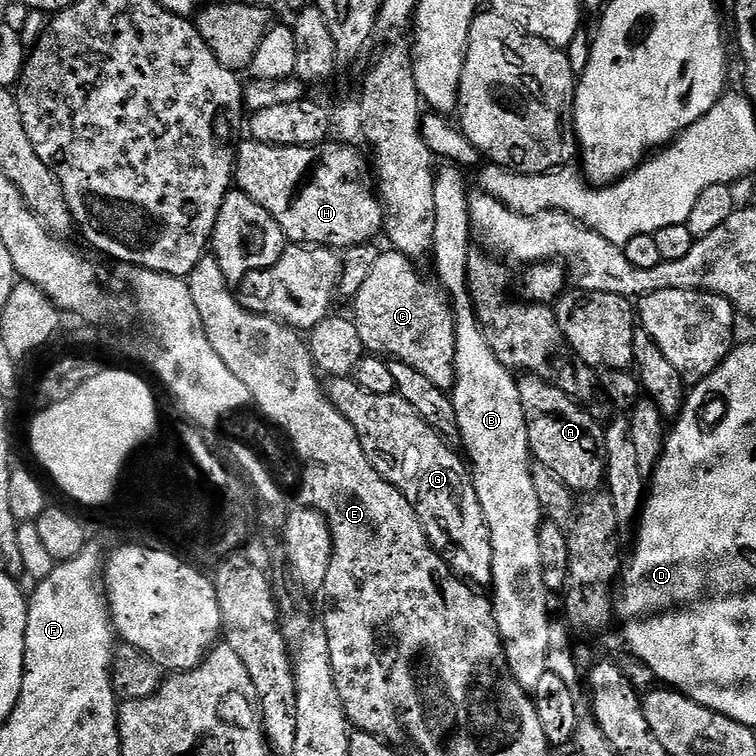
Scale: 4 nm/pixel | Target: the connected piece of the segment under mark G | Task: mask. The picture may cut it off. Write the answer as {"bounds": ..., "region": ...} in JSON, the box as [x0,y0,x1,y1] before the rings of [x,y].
{"bounds":[326,376,494,586],"region":[[[333,376],[327,381],[326,395],[328,401],[348,419],[350,426],[354,426],[362,442],[362,450],[374,470],[378,470],[378,474],[382,474],[382,478],[386,478],[386,482],[394,485],[410,502],[410,506],[414,506],[426,538],[432,548],[444,557],[453,573],[473,586],[491,585],[494,550],[490,546],[490,530],[486,526],[486,514],[482,514],[482,502],[478,502],[478,494],[472,484],[469,465],[462,459],[461,453],[456,453],[448,445],[451,443],[432,429],[414,406],[410,406],[410,402],[404,401],[397,394],[372,394],[355,378]]]}

